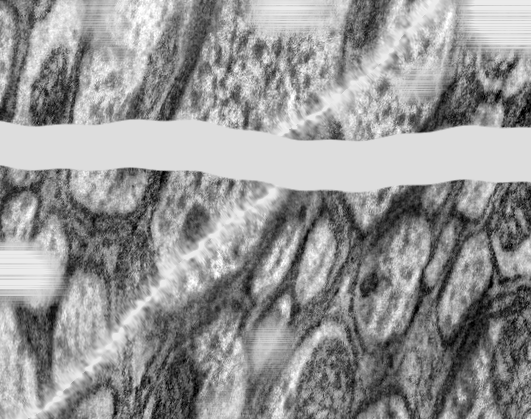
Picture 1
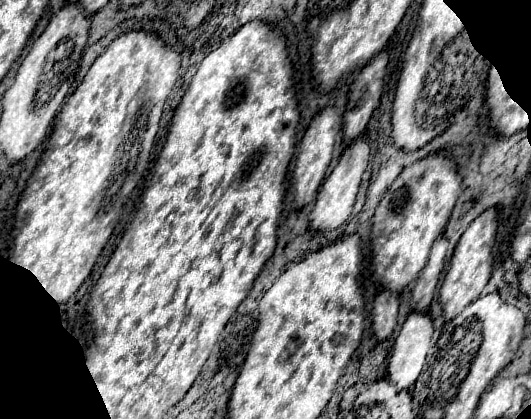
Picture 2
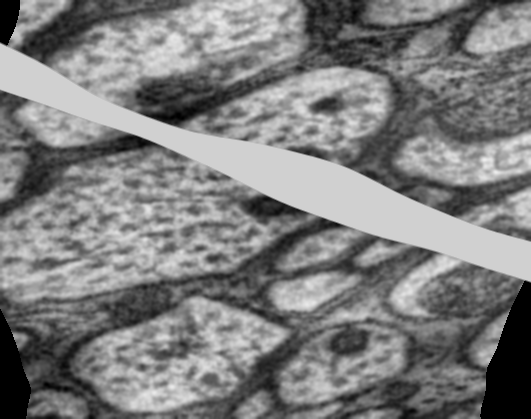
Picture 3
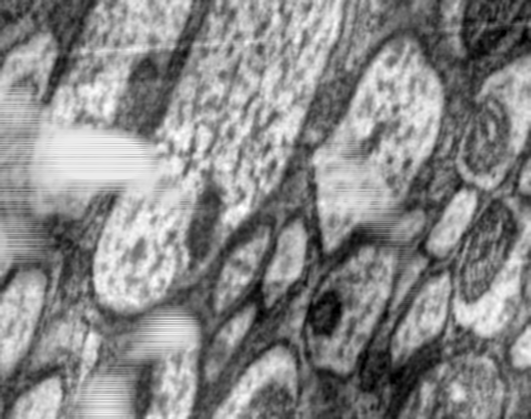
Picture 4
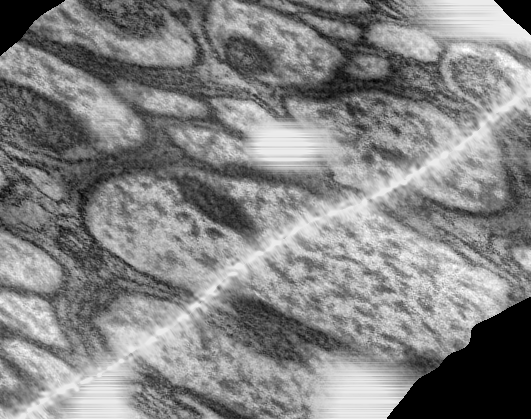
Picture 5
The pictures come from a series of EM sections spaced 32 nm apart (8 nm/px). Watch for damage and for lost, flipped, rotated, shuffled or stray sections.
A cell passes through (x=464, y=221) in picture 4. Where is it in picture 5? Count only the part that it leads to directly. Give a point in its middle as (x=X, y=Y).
(x=412, y=43)

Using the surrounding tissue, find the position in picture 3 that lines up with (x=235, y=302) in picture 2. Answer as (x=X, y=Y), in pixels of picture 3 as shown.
(x=166, y=278)

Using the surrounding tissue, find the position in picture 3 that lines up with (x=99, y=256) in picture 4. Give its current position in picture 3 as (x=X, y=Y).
(x=336, y=71)

